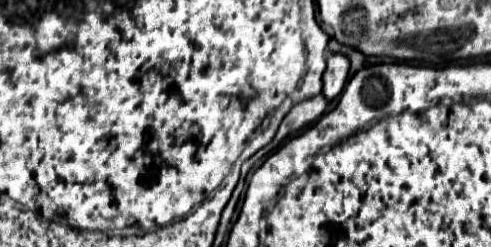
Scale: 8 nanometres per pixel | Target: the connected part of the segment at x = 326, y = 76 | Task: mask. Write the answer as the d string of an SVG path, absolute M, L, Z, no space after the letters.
M331 55L327 59L327 69L323 73L323 97L333 101L345 87L349 73L349 59L345 55Z

